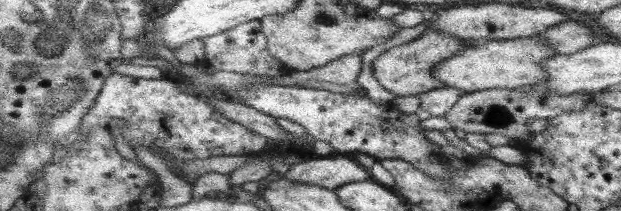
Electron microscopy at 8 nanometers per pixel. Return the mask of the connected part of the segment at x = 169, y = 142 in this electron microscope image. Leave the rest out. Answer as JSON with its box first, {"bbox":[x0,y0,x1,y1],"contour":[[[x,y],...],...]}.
{"bbox":[80,73,278,178],"contour":[[[112,73],[106,79],[97,102],[82,121],[80,132],[83,139],[89,139],[92,127],[113,128],[115,118],[126,119],[131,126],[122,136],[128,145],[139,144],[146,150],[152,150],[152,154],[156,154],[166,164],[166,168],[182,178],[182,166],[194,160],[224,155],[248,155],[278,144],[278,140],[266,138],[230,120],[214,106],[210,106],[208,99],[182,92],[180,87],[178,82],[167,79],[163,74],[159,78],[146,79]]]}

